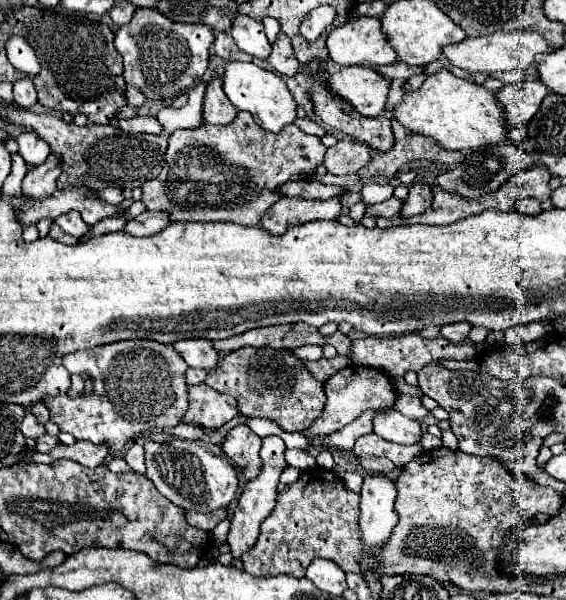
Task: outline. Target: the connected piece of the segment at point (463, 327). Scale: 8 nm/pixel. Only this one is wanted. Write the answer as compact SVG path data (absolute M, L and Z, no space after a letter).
M469 323L443 325L443 327L441 327L441 335L443 335L447 341L451 341L451 343L463 343L463 341L467 341L471 327L473 327L473 325L469 325Z

